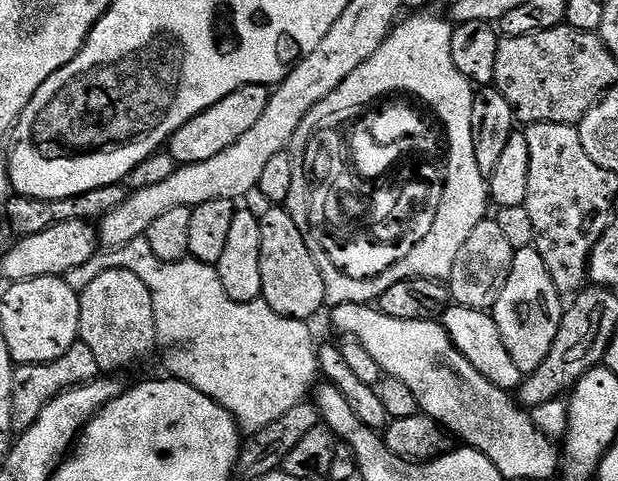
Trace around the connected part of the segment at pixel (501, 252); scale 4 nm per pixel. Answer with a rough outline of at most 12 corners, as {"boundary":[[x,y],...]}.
{"boundary":[[494,218],[461,246],[452,300],[494,308],[516,248]]}

